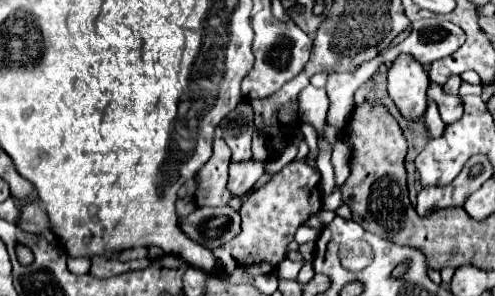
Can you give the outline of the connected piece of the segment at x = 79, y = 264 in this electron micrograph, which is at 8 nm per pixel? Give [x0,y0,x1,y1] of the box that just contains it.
[67,258,91,275]

